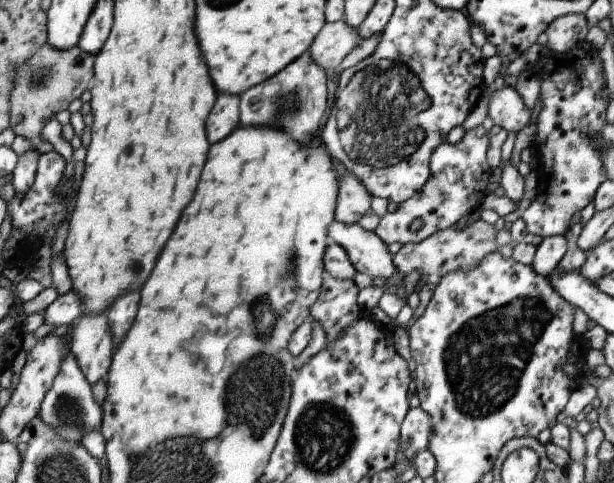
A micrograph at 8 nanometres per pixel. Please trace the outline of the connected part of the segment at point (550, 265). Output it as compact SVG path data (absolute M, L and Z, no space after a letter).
M564 234L542 237L540 243L535 246L530 267L536 274L545 277L551 270L557 268L557 264L562 260L566 249Z

